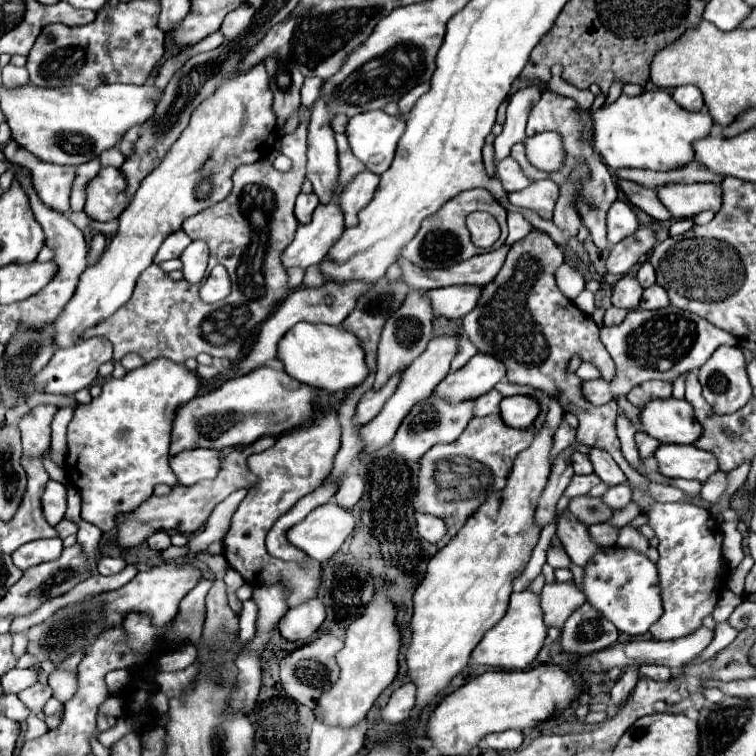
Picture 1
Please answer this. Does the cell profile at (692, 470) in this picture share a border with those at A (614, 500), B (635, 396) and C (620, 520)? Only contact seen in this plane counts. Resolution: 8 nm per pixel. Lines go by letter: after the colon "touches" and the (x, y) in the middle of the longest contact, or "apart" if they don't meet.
A: apart
B: apart
C: apart

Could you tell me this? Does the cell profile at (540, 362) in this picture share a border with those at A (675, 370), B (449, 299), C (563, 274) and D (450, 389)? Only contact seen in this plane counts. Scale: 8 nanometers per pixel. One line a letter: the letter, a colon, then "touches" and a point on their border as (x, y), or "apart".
A: touches (608, 354)
B: touches (476, 304)
C: touches (558, 285)
D: touches (499, 359)

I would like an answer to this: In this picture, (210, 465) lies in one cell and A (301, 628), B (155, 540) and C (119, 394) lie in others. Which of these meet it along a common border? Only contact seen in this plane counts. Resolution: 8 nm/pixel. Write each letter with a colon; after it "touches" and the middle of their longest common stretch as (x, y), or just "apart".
A: apart
B: apart
C: touches (172, 469)

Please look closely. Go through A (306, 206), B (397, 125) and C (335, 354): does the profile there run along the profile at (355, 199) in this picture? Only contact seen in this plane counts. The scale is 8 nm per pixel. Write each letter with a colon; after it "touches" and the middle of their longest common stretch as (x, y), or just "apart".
A: apart
B: touches (372, 172)
C: apart

